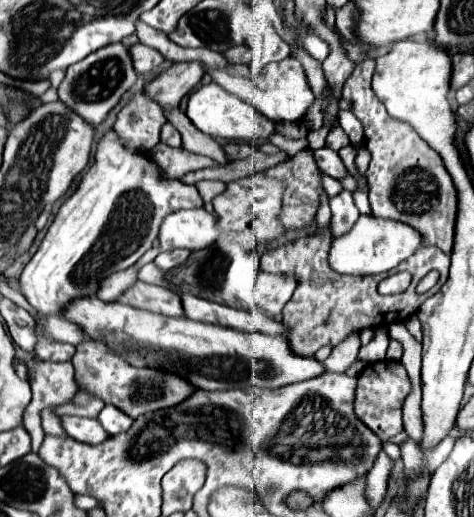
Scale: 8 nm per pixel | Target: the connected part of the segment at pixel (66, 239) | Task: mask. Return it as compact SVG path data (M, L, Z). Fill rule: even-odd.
M113 130L107 132L99 140L95 164L81 178L77 190L63 202L39 250L35 252L35 256L31 258L31 262L25 266L25 270L19 276L19 292L39 314L39 318L35 318L35 336L37 336L35 356L41 360L51 360L51 362L71 360L75 354L75 346L65 344L65 342L55 342L53 338L49 338L45 334L43 318L63 316L65 308L73 300L95 296L95 292L99 290L101 282L107 276L133 266L151 248L153 240L159 234L159 226L169 212L175 212L181 208L201 208L201 206L203 206L203 200L195 186L183 184L181 180L161 180L157 174L157 166L151 162L149 156L121 146L117 134Z

